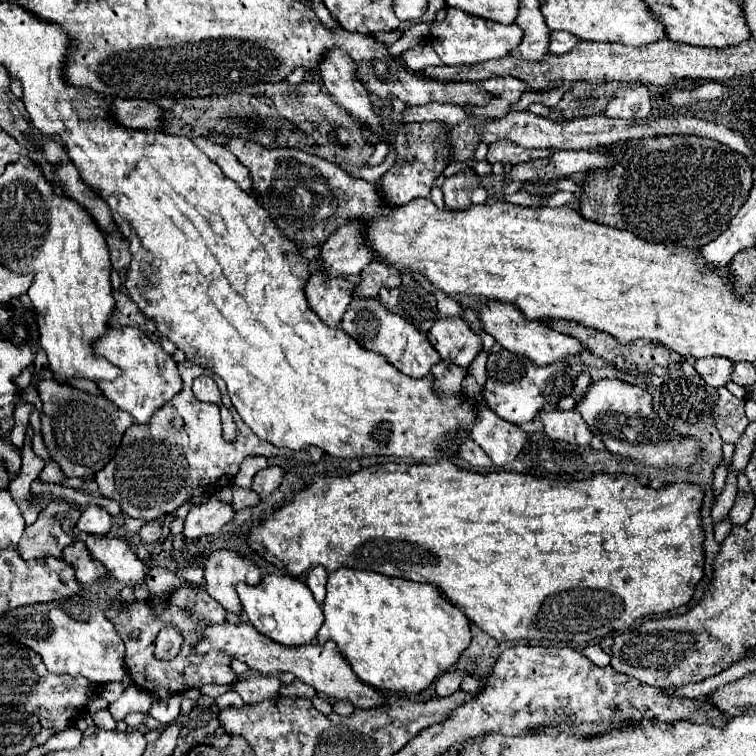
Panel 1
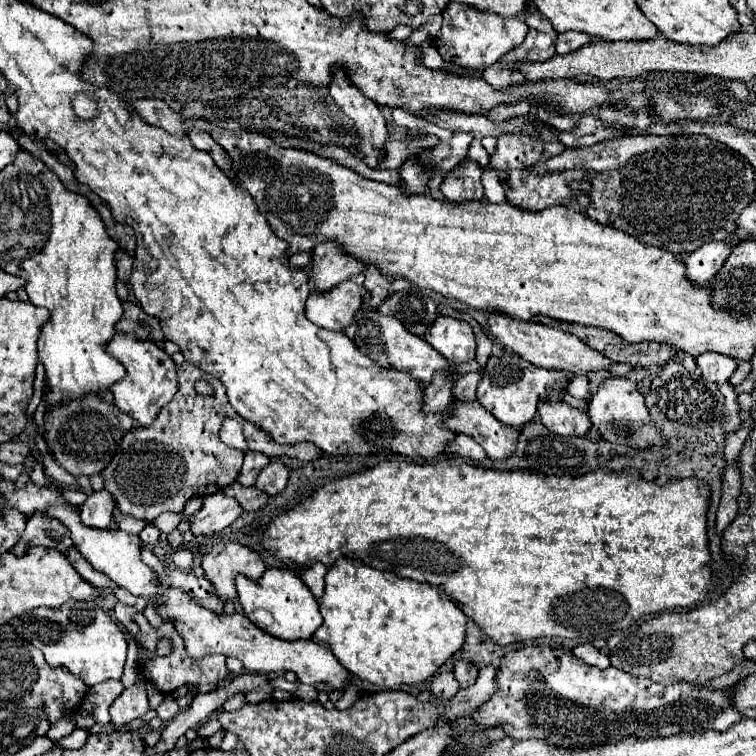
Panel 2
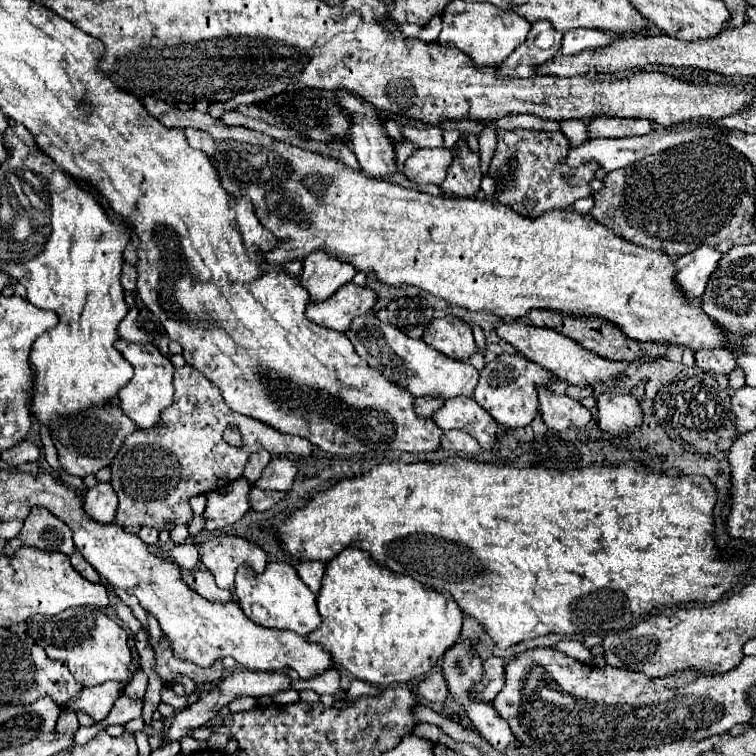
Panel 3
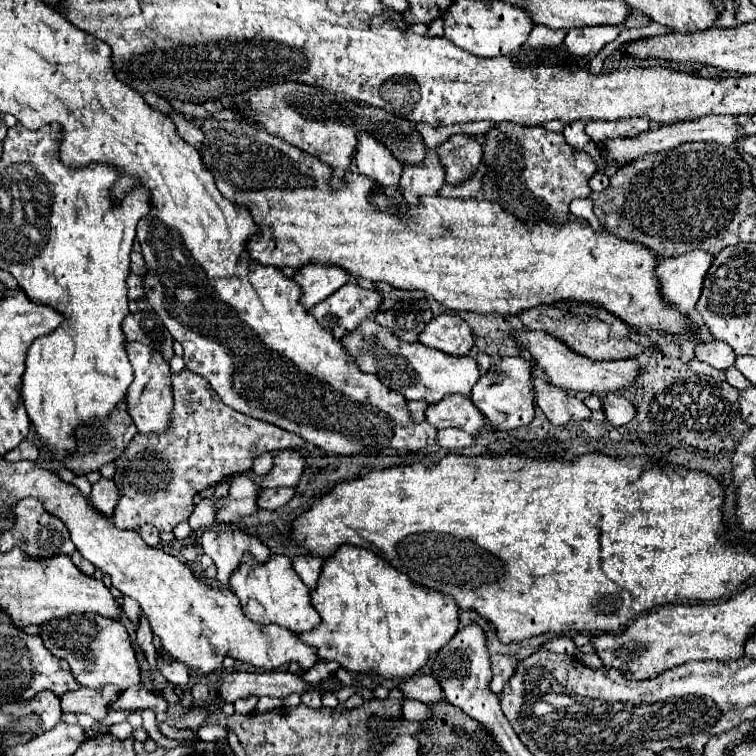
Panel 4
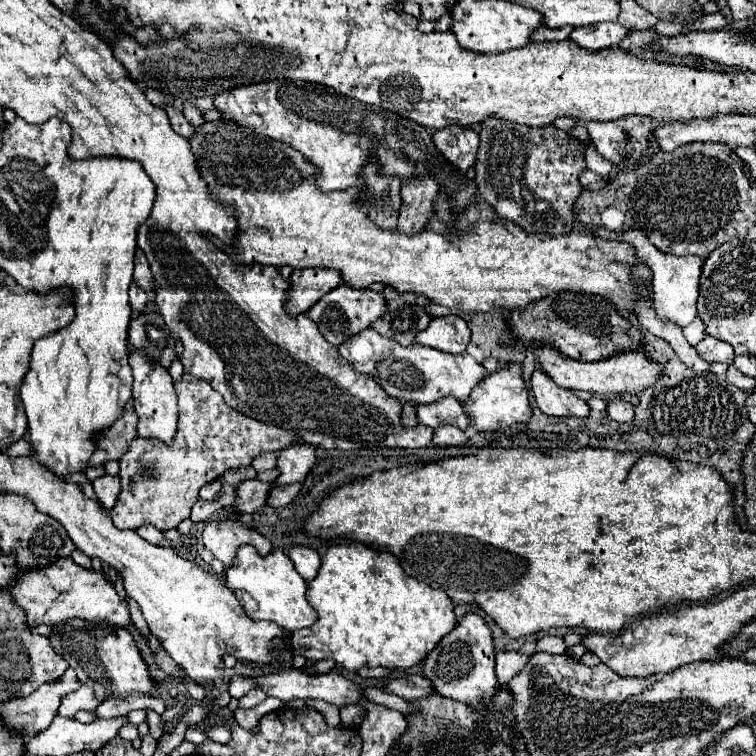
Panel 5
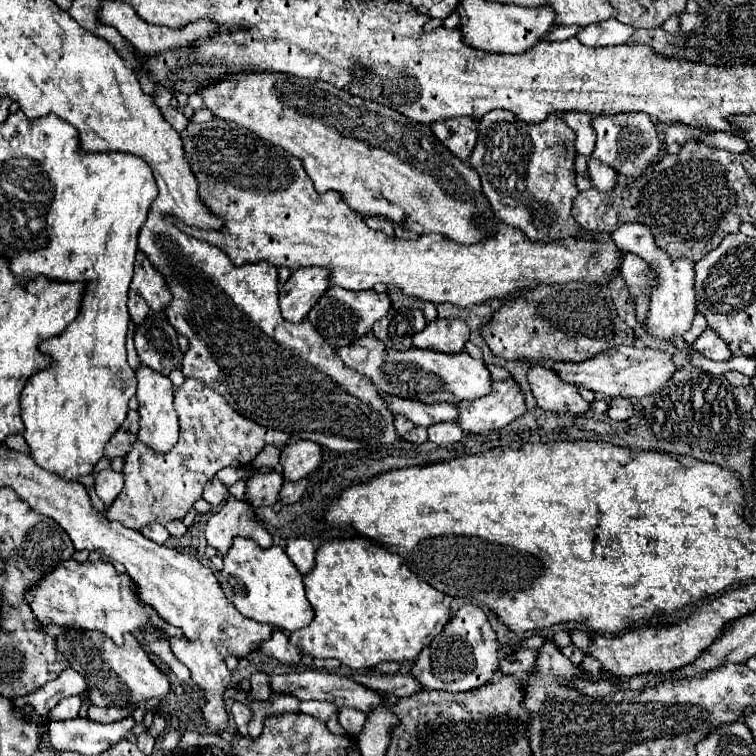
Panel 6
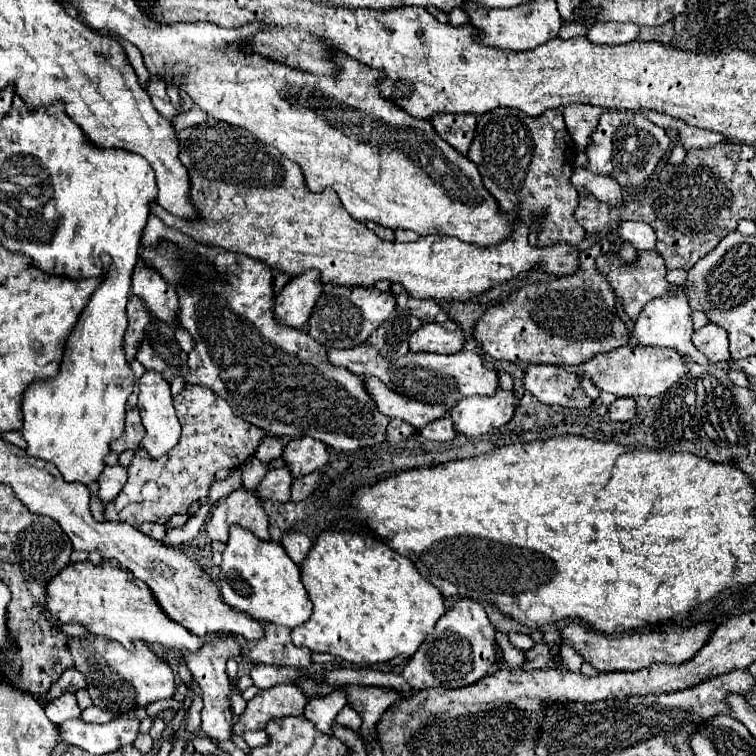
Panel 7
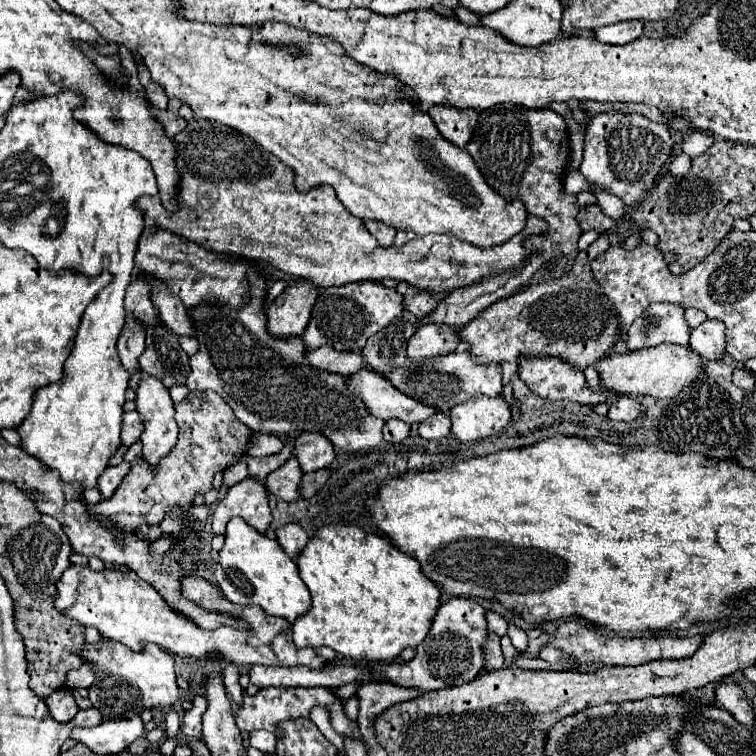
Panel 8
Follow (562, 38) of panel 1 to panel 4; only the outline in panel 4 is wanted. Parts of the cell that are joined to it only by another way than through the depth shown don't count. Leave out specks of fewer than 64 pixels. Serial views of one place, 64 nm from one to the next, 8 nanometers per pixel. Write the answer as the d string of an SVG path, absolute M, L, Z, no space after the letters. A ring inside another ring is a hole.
M586 26L586 28L572 28L566 32L564 50L568 56L596 56L606 44L614 42L620 34L620 26Z

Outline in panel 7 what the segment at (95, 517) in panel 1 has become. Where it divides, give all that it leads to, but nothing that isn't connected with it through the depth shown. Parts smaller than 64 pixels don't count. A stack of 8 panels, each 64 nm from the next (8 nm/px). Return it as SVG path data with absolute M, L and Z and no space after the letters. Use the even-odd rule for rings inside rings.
M112 466L104 468L98 476L98 496L102 502L110 502L116 498L116 494L126 484L126 468L124 466Z

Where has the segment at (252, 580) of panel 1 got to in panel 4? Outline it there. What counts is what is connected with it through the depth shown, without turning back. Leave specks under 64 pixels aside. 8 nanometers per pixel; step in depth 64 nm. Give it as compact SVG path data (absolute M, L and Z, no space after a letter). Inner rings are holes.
M206 530L200 538L200 548L206 556L212 558L216 566L216 582L220 586L228 586L232 572L240 566L244 554L252 554L260 564L270 558L270 550L250 534L244 532L216 532Z

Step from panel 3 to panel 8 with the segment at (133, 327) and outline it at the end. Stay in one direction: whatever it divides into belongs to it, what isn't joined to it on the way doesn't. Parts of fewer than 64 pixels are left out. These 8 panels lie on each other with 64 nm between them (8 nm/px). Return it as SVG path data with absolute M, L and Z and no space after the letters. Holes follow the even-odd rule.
M164 324L146 328L146 350L138 358L142 372L160 378L166 388L184 384L190 372L190 358L180 348L178 336Z

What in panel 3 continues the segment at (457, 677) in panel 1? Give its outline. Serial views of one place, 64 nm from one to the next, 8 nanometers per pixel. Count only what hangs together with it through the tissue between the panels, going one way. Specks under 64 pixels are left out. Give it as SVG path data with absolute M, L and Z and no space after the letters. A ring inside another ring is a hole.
M430 672L426 680L416 682L414 694L418 694L426 702L444 702L450 696L448 684L442 672Z

